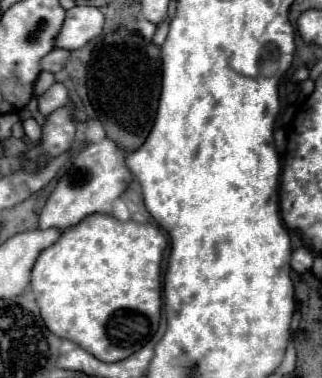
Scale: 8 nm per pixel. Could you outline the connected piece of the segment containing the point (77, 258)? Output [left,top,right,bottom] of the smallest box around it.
[32,214,166,362]

